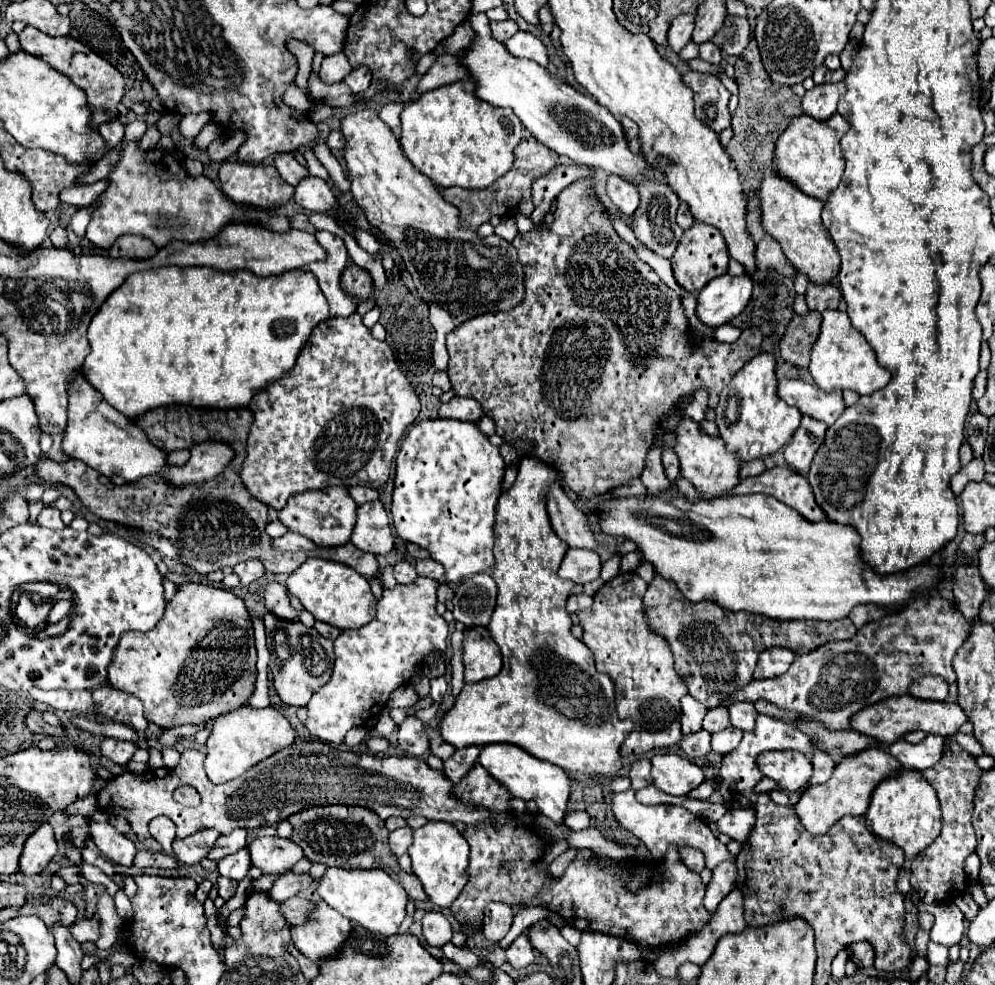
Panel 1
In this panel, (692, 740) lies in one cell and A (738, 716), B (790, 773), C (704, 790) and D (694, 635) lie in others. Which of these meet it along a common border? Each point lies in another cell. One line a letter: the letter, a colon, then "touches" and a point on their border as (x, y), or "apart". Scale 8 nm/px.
A: apart
B: apart
C: apart
D: apart

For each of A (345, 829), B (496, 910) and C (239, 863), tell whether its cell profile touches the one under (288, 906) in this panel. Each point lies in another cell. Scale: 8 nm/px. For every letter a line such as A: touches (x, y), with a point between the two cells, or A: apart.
A: apart
B: apart
C: apart

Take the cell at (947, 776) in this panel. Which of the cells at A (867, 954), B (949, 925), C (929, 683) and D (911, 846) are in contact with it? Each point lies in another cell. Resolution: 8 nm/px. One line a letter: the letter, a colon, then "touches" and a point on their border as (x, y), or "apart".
A: apart
B: touches (935, 903)
C: apart
D: touches (940, 830)

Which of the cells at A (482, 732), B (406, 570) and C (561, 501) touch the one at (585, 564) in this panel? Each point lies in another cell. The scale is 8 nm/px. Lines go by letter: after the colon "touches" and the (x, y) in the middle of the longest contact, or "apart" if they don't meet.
A: touches (559, 567)
B: apart
C: touches (582, 548)

